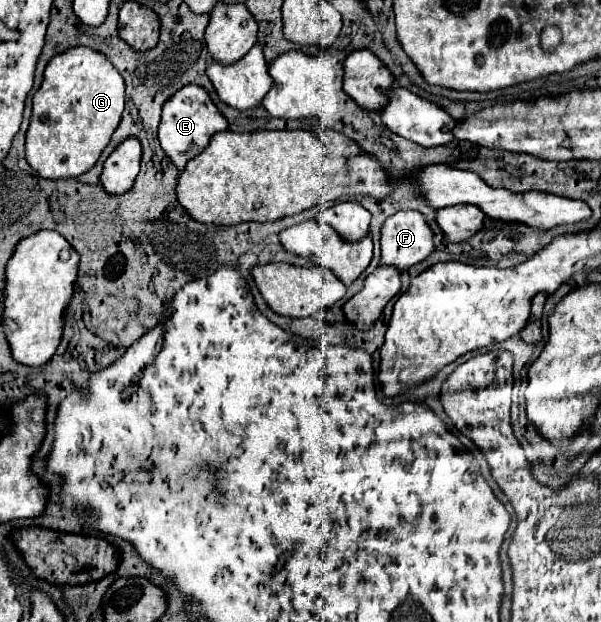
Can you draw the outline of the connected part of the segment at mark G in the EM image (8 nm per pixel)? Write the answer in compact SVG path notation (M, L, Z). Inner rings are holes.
M73 47L55 55L45 67L45 79L33 97L33 115L27 129L27 163L45 179L79 177L89 171L115 133L125 105L125 83L119 71L93 49Z

